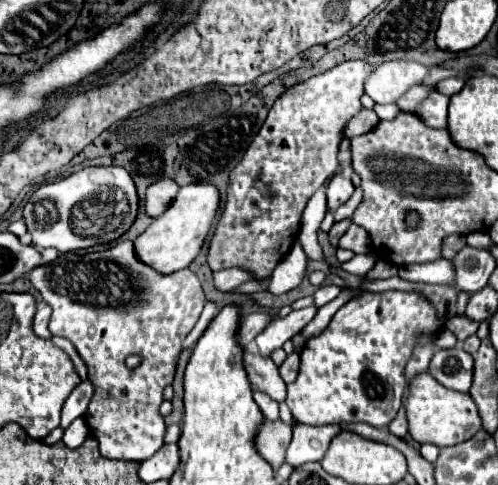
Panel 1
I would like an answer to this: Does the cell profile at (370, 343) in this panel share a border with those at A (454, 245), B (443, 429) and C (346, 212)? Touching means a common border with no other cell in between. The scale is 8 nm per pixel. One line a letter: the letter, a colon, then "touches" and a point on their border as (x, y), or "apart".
A: apart
B: touches (404, 395)
C: apart

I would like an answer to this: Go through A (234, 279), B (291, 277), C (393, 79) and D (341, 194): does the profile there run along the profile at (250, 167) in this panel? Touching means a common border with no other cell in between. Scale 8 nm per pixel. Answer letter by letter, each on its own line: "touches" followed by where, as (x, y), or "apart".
A: touches (235, 267)
B: touches (282, 258)
C: touches (365, 80)
D: touches (330, 178)

